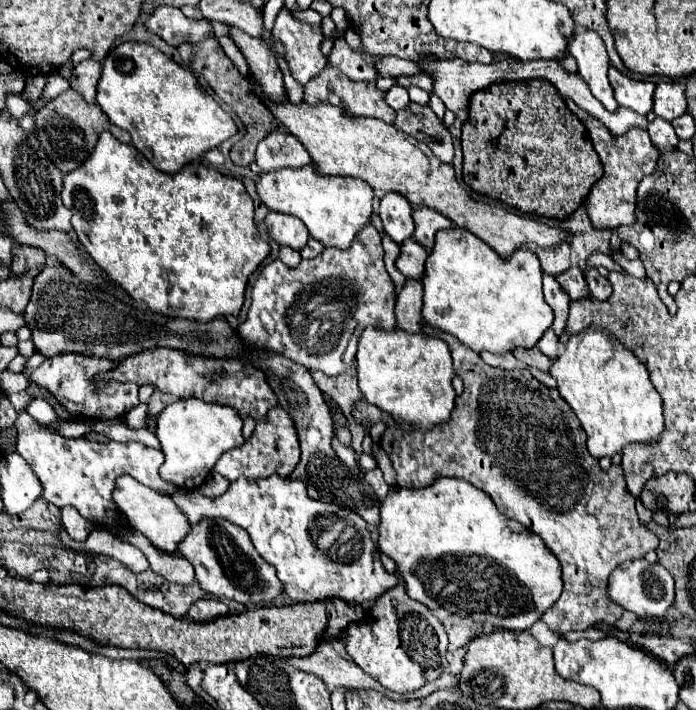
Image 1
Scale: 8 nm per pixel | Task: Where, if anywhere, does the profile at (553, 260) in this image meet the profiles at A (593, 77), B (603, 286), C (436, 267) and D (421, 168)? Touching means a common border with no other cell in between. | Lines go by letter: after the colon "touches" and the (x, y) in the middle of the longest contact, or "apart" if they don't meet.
A: apart
B: apart
C: touches (537, 257)
D: touches (547, 247)

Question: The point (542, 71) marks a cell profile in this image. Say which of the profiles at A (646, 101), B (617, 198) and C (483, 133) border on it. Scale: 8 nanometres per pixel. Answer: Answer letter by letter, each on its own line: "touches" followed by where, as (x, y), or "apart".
A: touches (633, 110)
B: touches (594, 117)
C: touches (517, 80)

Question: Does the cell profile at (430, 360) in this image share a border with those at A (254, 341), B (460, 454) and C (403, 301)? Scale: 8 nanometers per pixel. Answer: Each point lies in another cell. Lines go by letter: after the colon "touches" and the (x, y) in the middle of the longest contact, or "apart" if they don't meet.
A: touches (362, 333)
B: touches (411, 430)
C: touches (406, 331)

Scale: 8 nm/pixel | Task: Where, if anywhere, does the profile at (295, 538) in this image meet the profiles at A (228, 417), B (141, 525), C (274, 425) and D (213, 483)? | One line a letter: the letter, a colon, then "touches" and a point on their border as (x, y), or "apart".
A: touches (187, 490)
B: touches (180, 509)
C: touches (259, 478)
D: touches (214, 497)

